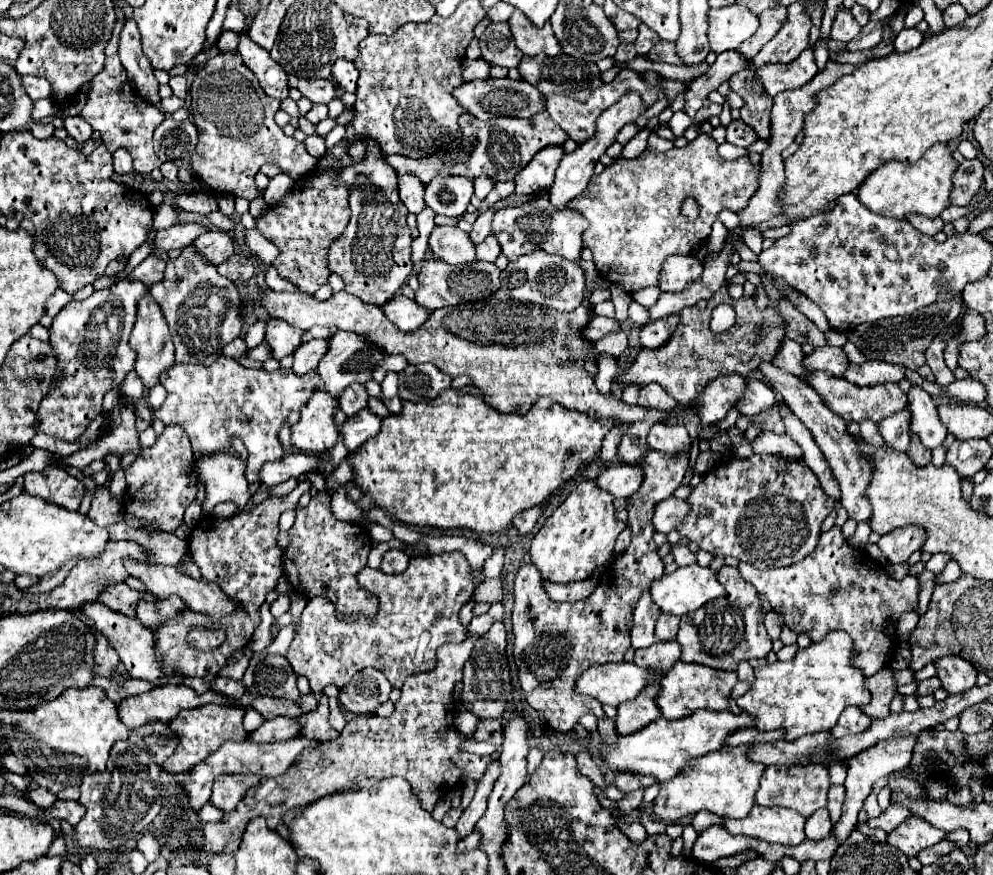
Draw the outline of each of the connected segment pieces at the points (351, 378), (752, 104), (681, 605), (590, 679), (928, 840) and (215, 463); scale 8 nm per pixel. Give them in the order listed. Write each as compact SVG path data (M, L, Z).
M338 330L332 338L330 338L330 348L326 352L326 356L320 360L318 364L318 374L320 374L320 386L318 390L326 390L332 396L340 396L342 390L352 384L352 382L360 382L366 384L368 380L372 380L372 372L374 368L386 358L388 354L382 354L382 350L374 350L370 346L366 346L366 342L362 342L362 338L358 338L358 334L350 334L344 330Z
M750 68L734 74L730 78L730 88L742 96L744 106L740 108L740 118L752 126L758 138L768 138L770 132L770 108L772 98L758 86L758 80L750 80Z
M690 564L654 580L650 594L662 612L682 616L722 596L724 586L716 580L712 568Z
M610 662L610 664L598 664L590 666L576 682L576 690L582 694L588 694L596 698L602 704L610 706L620 706L622 702L628 702L630 698L636 698L648 684L660 682L658 678L654 680L654 670L642 670L642 666L636 666L634 662Z
M908 818L888 834L888 844L902 850L908 858L914 858L920 850L934 846L944 838L946 838L946 832L930 826L926 820Z
M212 454L196 462L196 474L206 486L206 500L202 512L210 514L212 508L220 502L234 502L238 508L244 508L250 500L250 484L244 478L246 456L242 454Z

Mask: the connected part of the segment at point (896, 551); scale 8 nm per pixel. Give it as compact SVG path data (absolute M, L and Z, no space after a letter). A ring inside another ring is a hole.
M902 526L888 532L878 540L878 548L886 554L892 564L906 562L912 552L920 550L926 540L926 532L920 526Z

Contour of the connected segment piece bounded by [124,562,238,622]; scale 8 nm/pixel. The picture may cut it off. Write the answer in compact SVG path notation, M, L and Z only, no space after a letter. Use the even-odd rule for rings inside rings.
M126 562L124 566L130 572L130 576L136 576L136 578L140 578L146 584L150 594L154 594L158 598L168 598L172 594L178 594L186 602L186 606L190 610L194 610L198 614L204 614L204 616L210 616L216 622L226 618L226 616L230 616L230 614L234 614L234 610L238 610L238 604L230 602L226 598L226 594L222 594L222 590L214 582L206 582L204 578L202 580L194 580L194 578L190 578L186 574L180 574L176 570L176 566L174 568L172 566L162 566L162 564L154 564L152 566L152 564L140 564L140 562Z

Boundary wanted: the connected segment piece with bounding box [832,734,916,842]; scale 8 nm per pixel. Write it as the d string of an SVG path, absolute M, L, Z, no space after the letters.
M896 734L894 738L888 738L886 742L882 742L882 746L872 746L870 750L864 750L862 754L856 754L856 756L848 762L850 766L848 766L848 776L846 776L846 782L844 782L844 786L846 786L846 800L844 800L844 808L842 808L840 822L832 828L834 834L836 834L836 838L838 838L840 842L844 842L844 840L850 836L850 832L856 828L856 822L858 822L856 816L858 816L858 812L860 812L860 808L862 808L864 798L870 794L874 782L876 782L878 778L882 778L884 774L892 774L892 772L896 772L896 770L902 770L902 768L910 762L910 758L912 758L914 744L916 744L916 738L914 738L912 734L908 734L908 736Z

